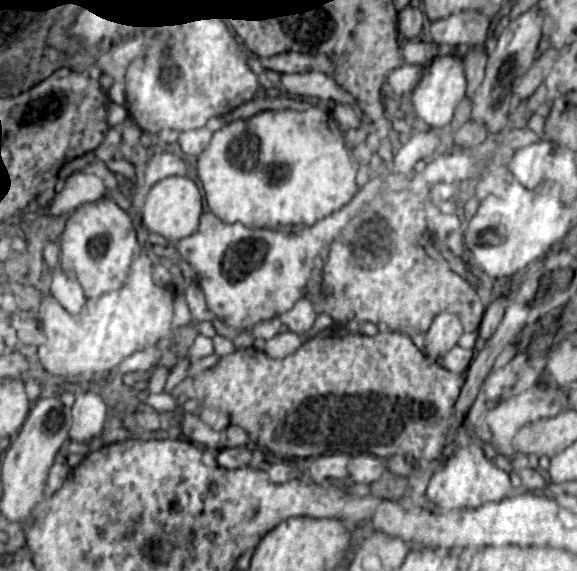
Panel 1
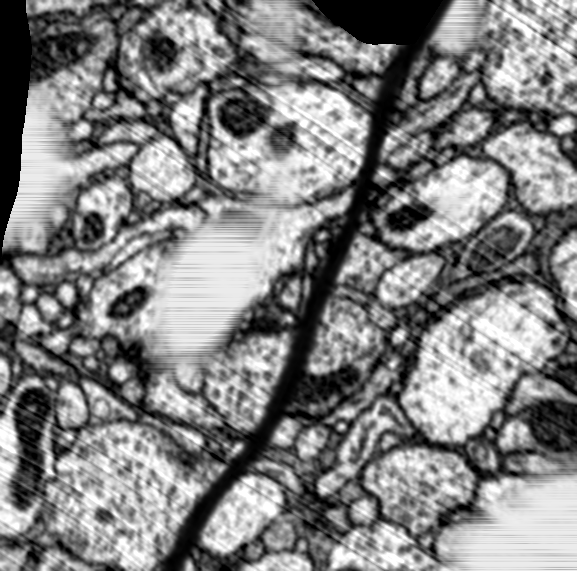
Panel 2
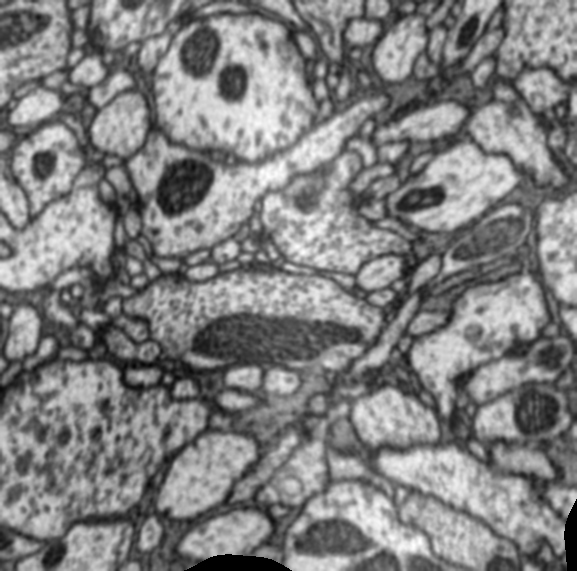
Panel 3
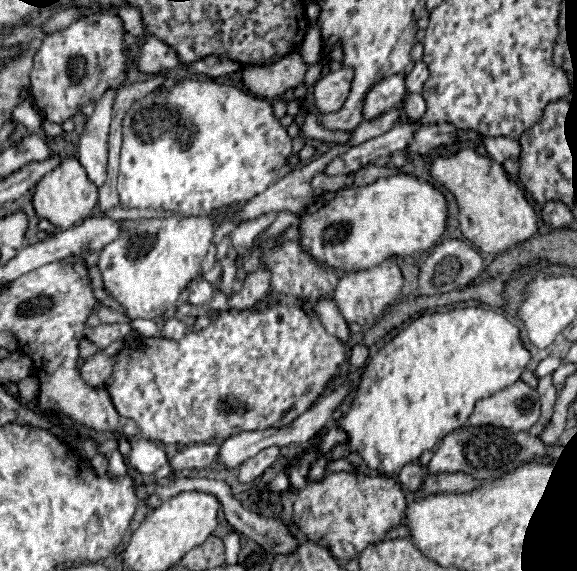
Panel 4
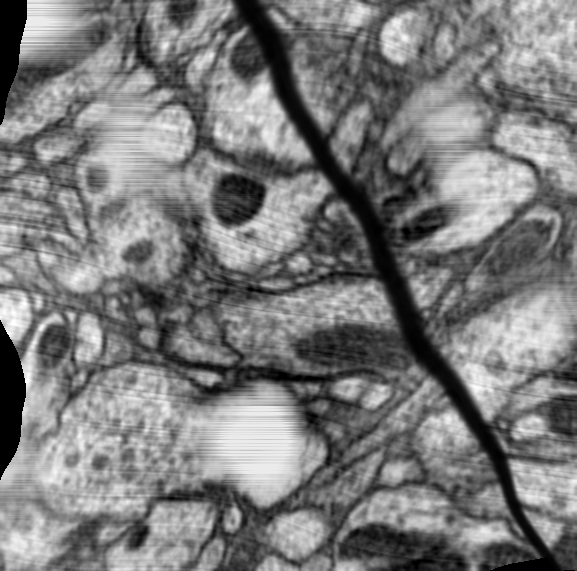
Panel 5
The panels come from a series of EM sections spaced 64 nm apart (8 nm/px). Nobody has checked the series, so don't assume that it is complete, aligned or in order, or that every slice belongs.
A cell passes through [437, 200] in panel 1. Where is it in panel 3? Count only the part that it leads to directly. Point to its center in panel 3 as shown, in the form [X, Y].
[392, 153]

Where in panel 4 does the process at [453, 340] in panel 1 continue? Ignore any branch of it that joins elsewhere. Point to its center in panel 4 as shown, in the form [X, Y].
[360, 297]

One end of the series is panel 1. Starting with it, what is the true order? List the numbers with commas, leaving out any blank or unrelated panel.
1, 3, 5, 2, 4

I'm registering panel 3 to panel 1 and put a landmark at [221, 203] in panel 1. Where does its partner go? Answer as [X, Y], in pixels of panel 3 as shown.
[170, 118]

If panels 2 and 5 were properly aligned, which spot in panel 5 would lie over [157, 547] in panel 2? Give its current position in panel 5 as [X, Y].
[158, 483]

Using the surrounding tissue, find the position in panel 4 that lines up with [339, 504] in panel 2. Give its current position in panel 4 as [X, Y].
[269, 523]

